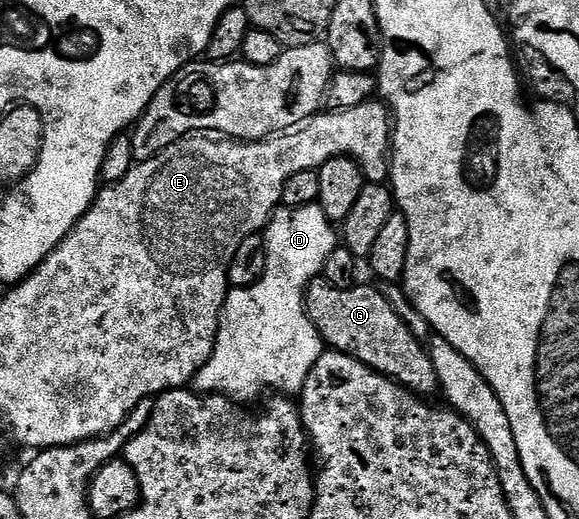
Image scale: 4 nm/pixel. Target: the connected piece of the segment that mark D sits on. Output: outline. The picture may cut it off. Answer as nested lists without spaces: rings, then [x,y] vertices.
[[[319,205],[292,207],[291,209],[279,207],[274,210],[274,215],[270,218],[270,224],[267,225],[264,230],[264,240],[266,243],[266,270],[262,278],[254,285],[249,285],[247,289],[230,289],[229,292],[227,292],[226,302],[224,303],[222,314],[218,320],[218,338],[214,344],[214,350],[208,359],[208,363],[194,376],[192,382],[193,388],[203,395],[207,393],[217,393],[220,397],[229,397],[230,400],[235,403],[250,403],[246,401],[254,401],[261,393],[267,392],[266,394],[269,394],[271,391],[278,395],[301,394],[304,383],[312,371],[312,367],[316,367],[320,355],[324,352],[322,337],[318,334],[316,327],[310,322],[306,314],[306,286],[321,274],[328,255],[332,255],[332,251],[339,248],[340,237],[336,232],[335,226],[328,219],[328,215],[324,215],[324,211]]]

